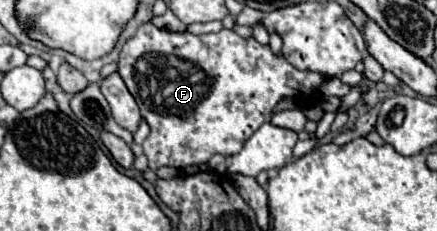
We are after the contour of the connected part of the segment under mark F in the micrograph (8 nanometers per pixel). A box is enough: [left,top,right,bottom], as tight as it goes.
[119,24,325,170]

